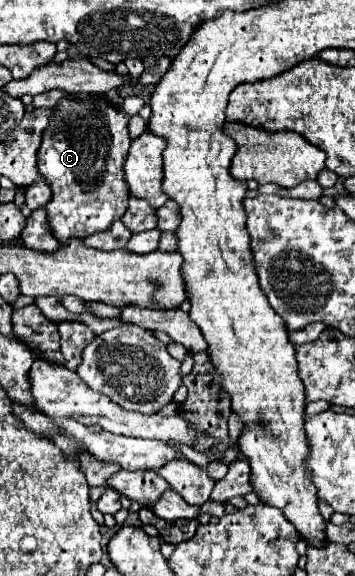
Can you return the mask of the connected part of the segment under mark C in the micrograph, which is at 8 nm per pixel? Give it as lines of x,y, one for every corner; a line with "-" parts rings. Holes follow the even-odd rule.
102,96
64,98
54,108
50,128
44,132
44,140
38,152
38,168
54,192
46,212
58,242
66,244
70,236
102,232
126,212
126,202
130,196
122,170
130,148
126,126
128,118
124,112
116,110
-
82,214
88,216
82,218

